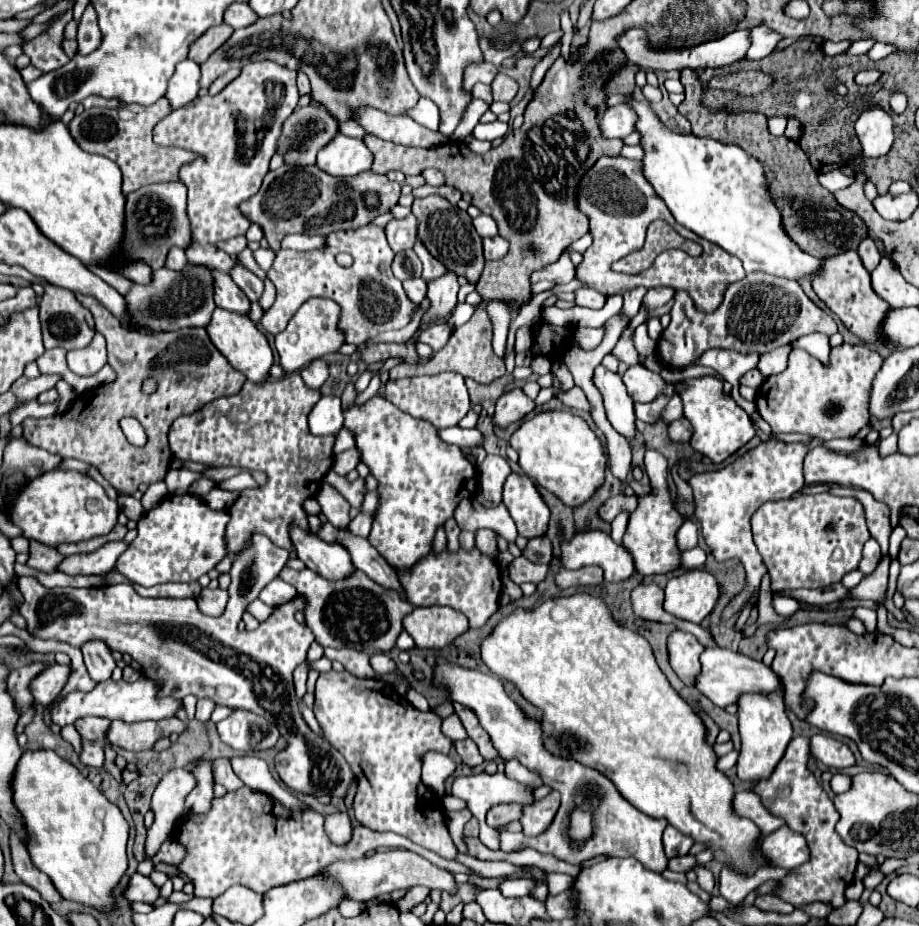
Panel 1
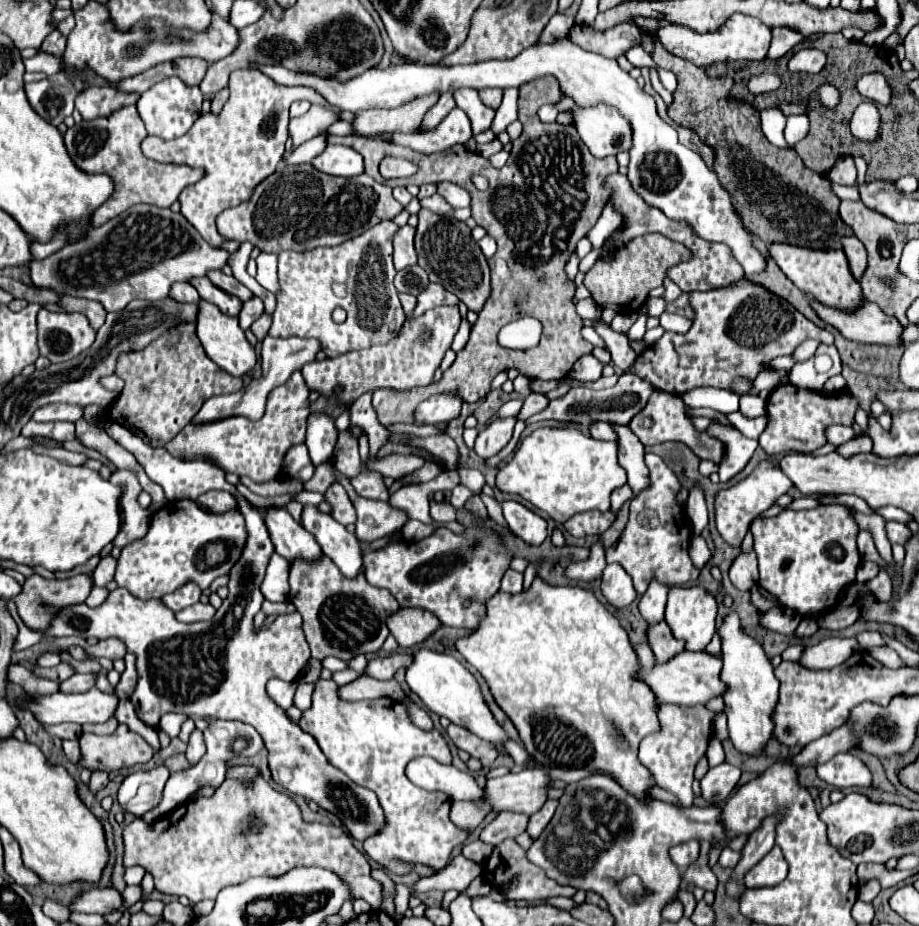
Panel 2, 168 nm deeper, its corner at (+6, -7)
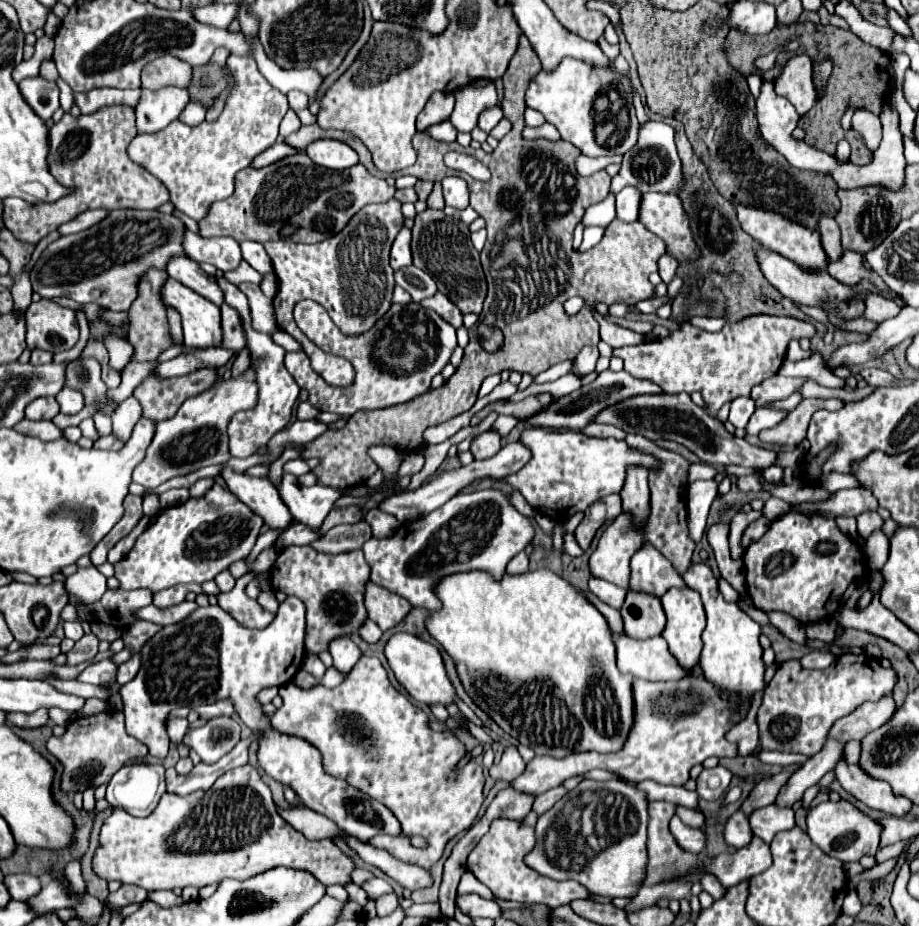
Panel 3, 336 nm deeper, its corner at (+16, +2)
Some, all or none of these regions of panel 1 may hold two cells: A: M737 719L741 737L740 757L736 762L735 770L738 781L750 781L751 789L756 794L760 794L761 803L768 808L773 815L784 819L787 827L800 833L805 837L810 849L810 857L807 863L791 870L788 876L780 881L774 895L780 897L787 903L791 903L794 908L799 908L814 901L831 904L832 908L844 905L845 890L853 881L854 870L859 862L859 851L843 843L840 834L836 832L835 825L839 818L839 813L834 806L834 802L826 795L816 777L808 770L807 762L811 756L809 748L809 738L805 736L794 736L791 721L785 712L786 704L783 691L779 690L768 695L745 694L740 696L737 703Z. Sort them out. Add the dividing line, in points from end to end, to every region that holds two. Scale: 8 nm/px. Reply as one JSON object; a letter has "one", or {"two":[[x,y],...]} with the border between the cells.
{"A":{"two":[[793,735],[771,775],[765,780],[751,785]]}}

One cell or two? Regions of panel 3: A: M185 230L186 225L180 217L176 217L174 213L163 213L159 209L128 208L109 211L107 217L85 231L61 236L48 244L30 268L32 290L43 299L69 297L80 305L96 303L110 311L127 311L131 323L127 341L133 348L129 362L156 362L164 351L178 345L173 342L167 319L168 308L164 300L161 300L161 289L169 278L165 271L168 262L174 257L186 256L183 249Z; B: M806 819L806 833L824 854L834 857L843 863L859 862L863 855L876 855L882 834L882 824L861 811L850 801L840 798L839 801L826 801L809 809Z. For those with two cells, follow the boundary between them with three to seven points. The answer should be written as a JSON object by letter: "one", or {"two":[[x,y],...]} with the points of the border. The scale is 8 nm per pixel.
{"A":{"two":[[164,270],[153,266],[139,279],[136,284],[136,297],[131,302],[128,311]]},"B":"one"}

